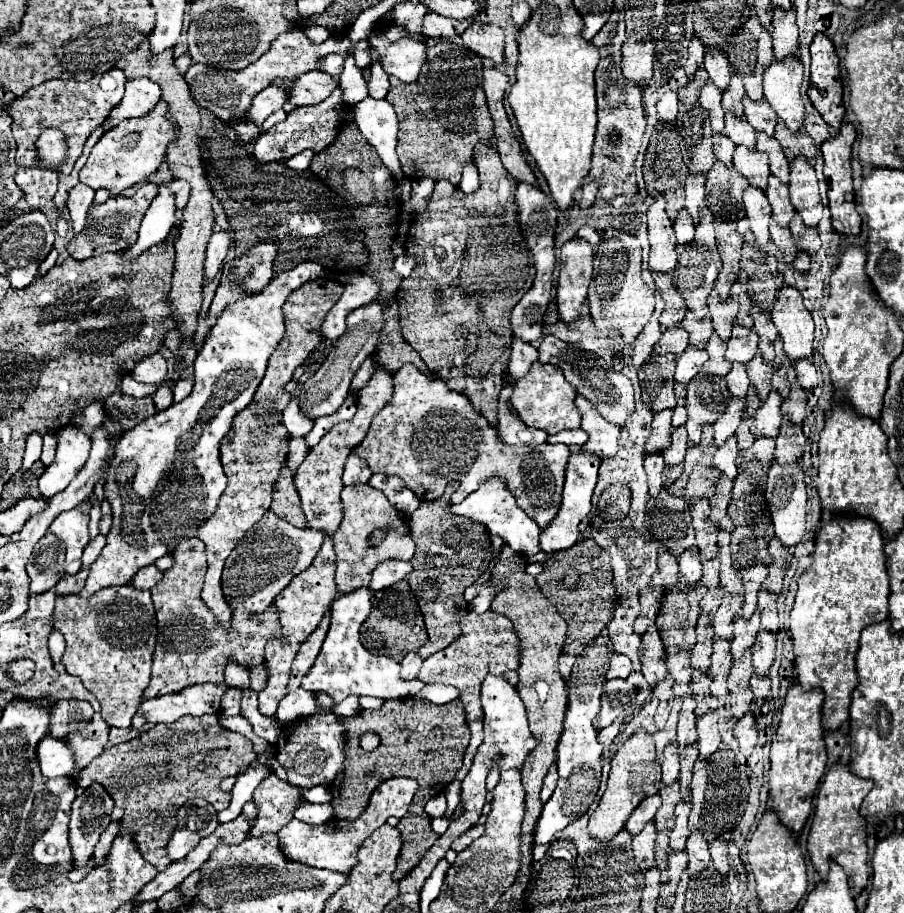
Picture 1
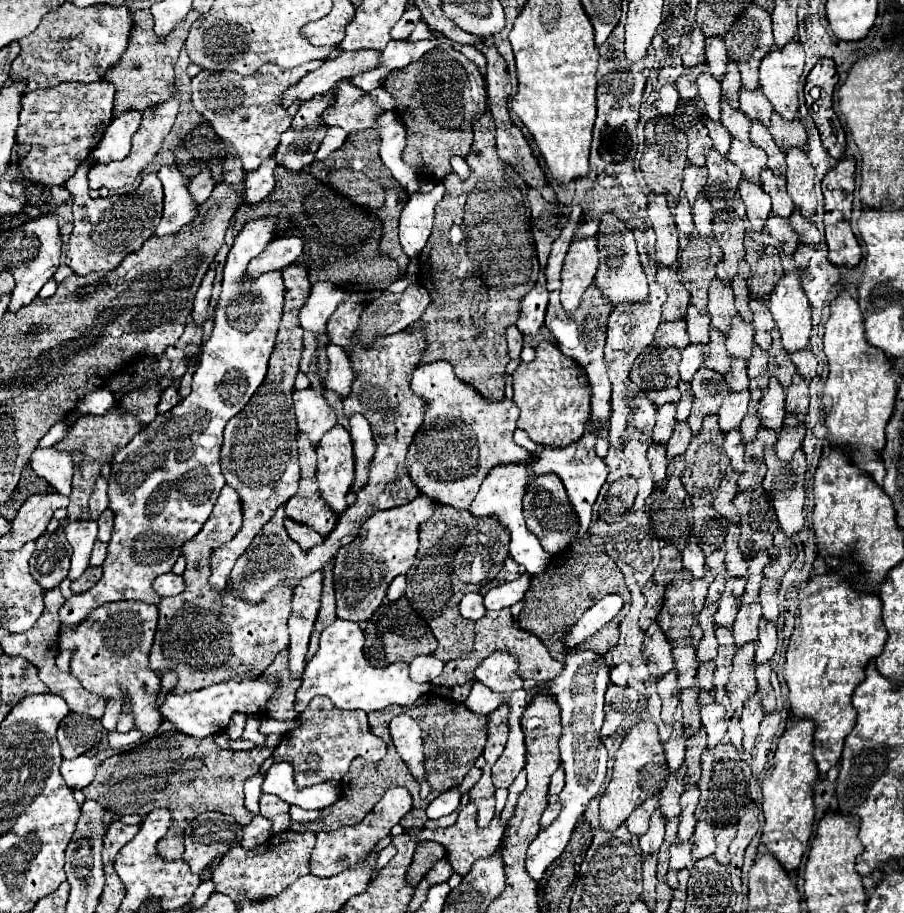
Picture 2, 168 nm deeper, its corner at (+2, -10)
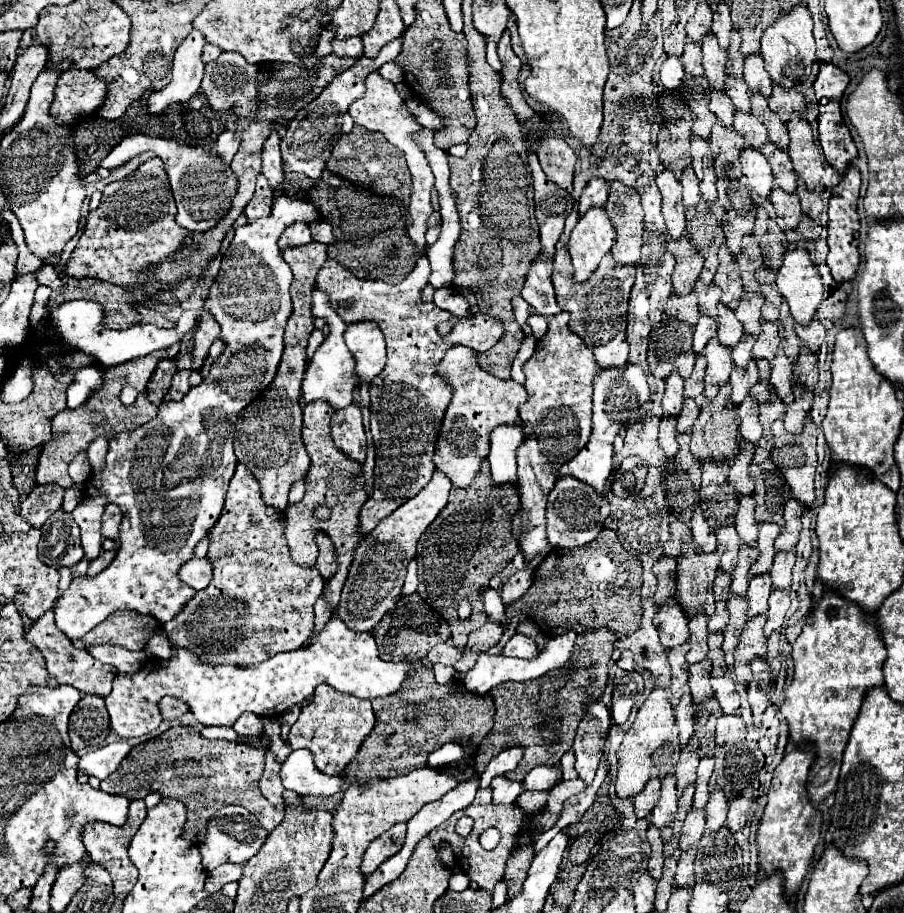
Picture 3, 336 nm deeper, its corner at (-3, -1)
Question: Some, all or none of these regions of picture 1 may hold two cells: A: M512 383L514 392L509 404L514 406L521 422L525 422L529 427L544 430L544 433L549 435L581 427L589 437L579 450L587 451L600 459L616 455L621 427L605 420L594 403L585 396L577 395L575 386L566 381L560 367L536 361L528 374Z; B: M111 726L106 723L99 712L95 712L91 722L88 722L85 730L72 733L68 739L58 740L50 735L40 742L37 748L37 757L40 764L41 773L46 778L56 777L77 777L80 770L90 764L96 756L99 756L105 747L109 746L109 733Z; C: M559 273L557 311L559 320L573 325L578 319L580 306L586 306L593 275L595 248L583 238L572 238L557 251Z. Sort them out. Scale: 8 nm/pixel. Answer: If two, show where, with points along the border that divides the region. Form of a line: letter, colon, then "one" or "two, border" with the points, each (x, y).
A: two, border (577, 395), (574, 398), (574, 402), (581, 416), (581, 426)
B: two, border (65, 740), (74, 758), (72, 775)
C: one

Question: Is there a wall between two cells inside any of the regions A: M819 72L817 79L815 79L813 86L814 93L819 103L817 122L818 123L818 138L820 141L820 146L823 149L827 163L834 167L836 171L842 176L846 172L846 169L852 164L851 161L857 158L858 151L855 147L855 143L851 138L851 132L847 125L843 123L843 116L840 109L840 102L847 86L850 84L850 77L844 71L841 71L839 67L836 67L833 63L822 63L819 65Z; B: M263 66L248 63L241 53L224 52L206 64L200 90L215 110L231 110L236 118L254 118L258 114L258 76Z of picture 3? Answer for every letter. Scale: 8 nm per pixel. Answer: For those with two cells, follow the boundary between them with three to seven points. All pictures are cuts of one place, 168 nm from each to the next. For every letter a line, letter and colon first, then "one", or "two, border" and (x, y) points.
A: one
B: one

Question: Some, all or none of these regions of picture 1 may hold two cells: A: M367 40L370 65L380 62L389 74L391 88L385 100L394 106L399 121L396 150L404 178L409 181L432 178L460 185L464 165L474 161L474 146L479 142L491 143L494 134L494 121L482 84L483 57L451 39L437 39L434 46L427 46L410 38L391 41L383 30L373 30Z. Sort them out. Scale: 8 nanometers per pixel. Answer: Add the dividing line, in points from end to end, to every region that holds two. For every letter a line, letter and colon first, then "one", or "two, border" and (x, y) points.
A: two, border (427, 46), (423, 63), (414, 81), (408, 83), (393, 75), (389, 75)

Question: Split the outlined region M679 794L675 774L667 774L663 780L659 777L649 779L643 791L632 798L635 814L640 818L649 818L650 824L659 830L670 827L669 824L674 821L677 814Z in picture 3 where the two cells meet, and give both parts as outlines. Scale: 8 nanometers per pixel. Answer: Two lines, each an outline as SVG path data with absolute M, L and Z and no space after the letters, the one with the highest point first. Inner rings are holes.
M667 774L662 780L659 801L657 801L649 816L650 824L658 827L659 830L670 827L669 824L674 821L675 815L677 814L679 794L676 787L675 774Z
M659 777L649 779L643 791L632 798L637 817L649 818L661 796L661 784L662 779Z

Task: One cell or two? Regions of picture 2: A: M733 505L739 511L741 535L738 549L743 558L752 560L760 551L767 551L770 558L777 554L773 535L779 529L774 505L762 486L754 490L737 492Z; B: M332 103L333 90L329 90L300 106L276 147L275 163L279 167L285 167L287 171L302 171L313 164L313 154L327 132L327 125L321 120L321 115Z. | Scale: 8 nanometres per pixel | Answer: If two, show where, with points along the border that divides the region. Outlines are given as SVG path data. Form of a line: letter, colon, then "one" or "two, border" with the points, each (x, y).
A: one
B: one

